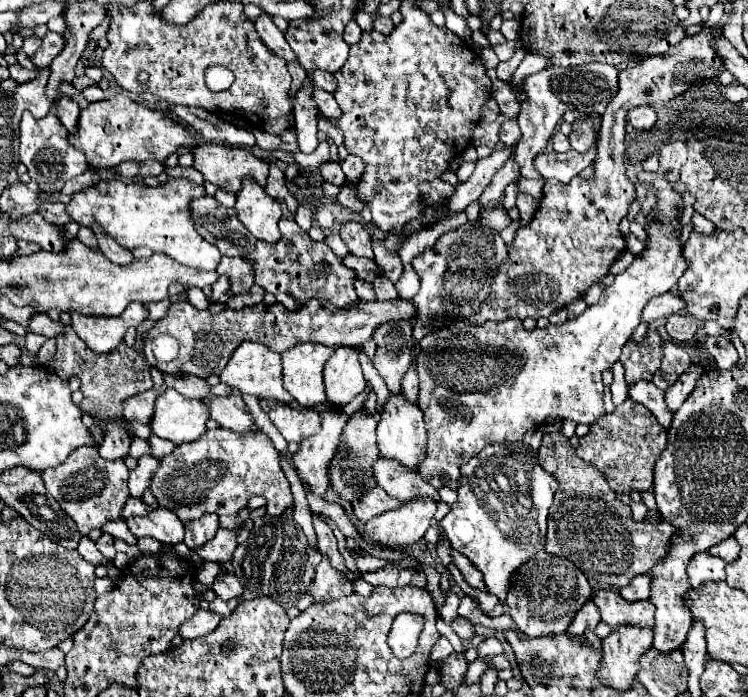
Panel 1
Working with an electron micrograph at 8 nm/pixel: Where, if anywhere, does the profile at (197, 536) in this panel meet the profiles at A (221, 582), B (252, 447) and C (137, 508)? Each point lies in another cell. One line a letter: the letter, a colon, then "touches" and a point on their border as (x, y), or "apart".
A: apart
B: touches (203, 515)
C: apart

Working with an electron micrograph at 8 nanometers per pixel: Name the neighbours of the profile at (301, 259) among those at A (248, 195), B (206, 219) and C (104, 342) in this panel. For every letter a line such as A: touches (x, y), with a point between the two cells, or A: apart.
A: touches (279, 239)
B: touches (253, 249)
C: apart

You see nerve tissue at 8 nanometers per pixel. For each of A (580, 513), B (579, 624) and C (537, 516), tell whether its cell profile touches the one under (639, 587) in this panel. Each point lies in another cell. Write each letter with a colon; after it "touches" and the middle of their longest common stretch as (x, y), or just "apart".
A: touches (631, 579)
B: apart
C: apart

